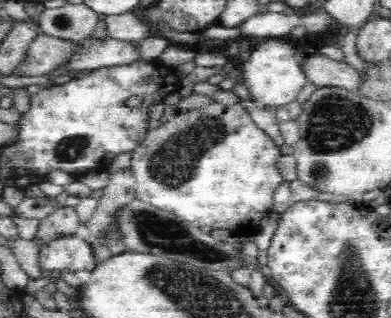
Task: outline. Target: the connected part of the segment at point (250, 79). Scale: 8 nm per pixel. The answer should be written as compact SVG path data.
M266 38L256 41L251 56L241 64L240 72L244 78L242 84L246 86L246 92L256 106L271 111L275 111L280 106L288 106L290 102L297 100L301 88L306 84L307 81L302 74L298 56L290 45L280 39Z

